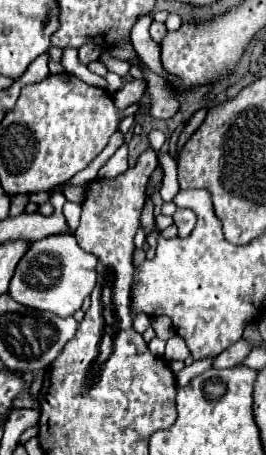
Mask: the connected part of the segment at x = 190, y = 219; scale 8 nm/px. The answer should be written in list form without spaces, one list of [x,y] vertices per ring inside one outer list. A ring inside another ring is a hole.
[[[177,208],[177,212],[173,214],[173,220],[175,220],[177,228],[179,228],[179,238],[187,238],[189,232],[197,224],[197,216],[195,216],[193,210],[181,210],[181,208]]]

